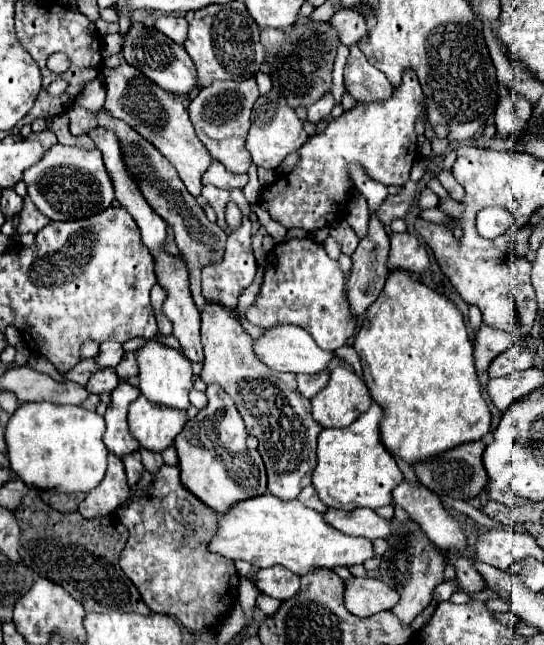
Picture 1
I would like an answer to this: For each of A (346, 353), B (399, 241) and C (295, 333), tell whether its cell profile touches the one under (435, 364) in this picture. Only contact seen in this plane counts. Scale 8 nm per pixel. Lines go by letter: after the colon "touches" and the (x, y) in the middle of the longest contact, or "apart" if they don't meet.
A: touches (359, 357)
B: touches (404, 270)
C: apart

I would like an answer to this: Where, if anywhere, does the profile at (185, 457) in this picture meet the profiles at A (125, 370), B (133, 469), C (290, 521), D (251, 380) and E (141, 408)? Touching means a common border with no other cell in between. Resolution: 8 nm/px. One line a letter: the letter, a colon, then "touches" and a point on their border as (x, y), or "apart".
A: apart
B: apart
C: touches (240, 502)
D: touches (233, 404)
E: touches (180, 432)

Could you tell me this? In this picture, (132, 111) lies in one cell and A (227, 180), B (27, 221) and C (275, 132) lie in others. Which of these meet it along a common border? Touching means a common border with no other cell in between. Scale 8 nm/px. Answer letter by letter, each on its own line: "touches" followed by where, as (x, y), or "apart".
A: touches (205, 171)
B: apart
C: apart

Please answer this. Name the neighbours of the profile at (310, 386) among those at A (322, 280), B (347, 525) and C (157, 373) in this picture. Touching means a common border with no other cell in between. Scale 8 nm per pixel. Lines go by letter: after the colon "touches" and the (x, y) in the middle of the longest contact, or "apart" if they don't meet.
A: apart
B: apart
C: apart

